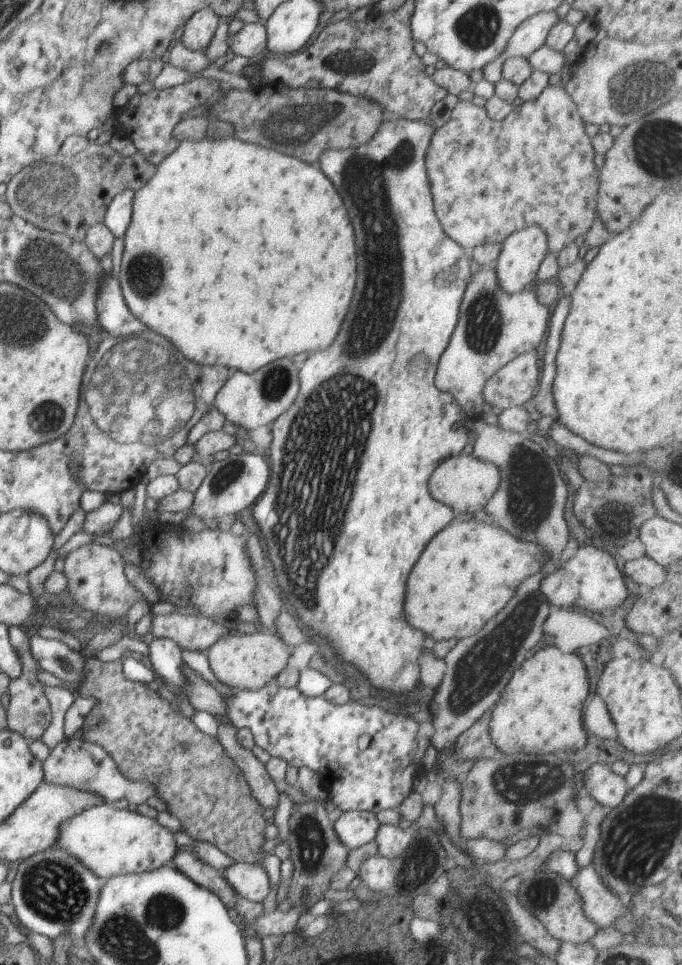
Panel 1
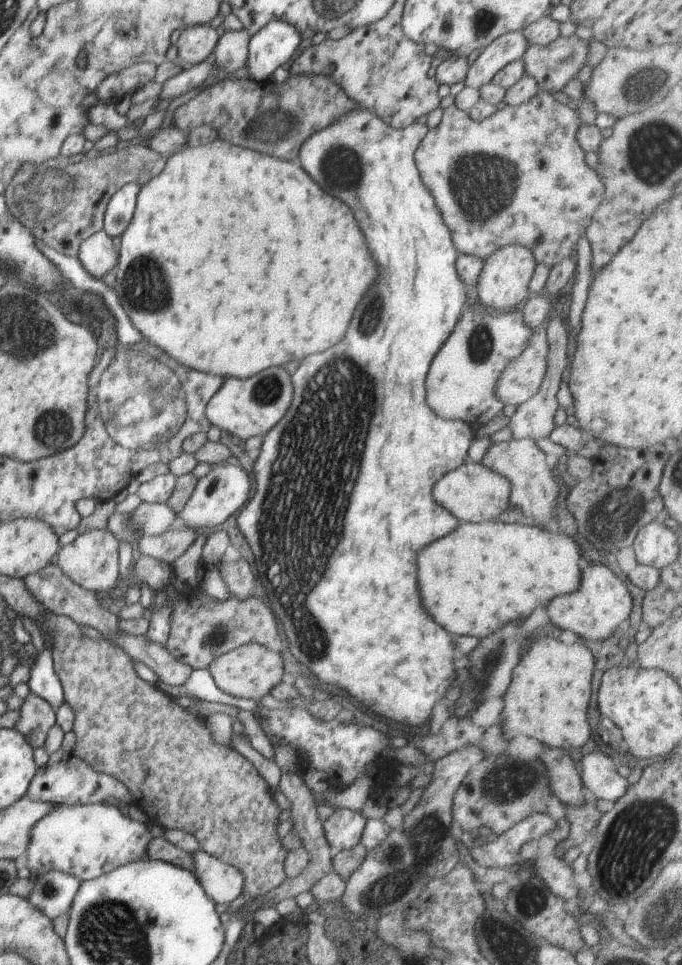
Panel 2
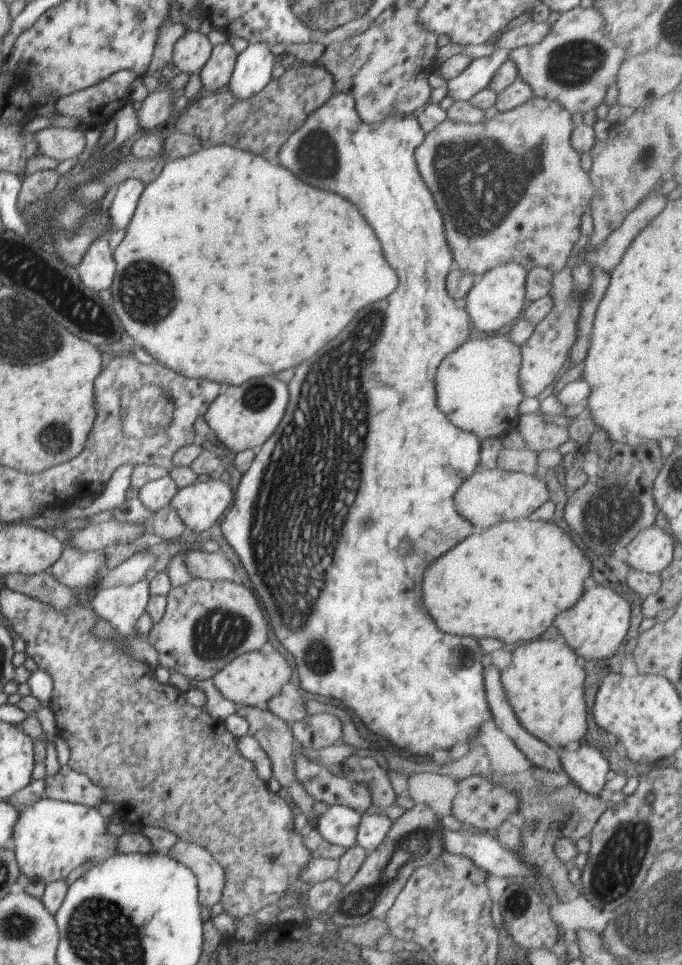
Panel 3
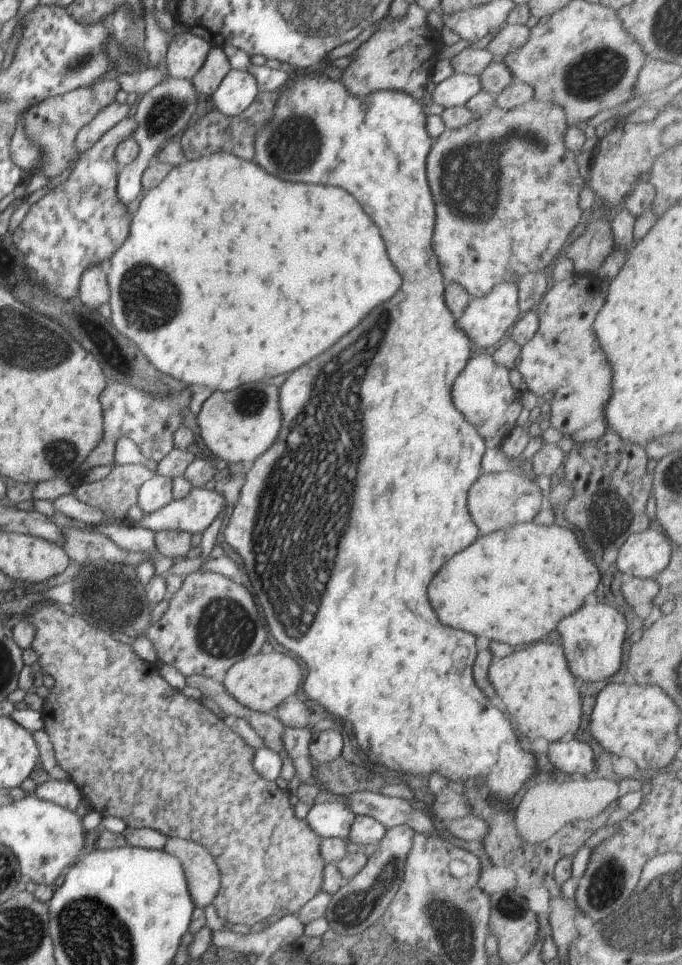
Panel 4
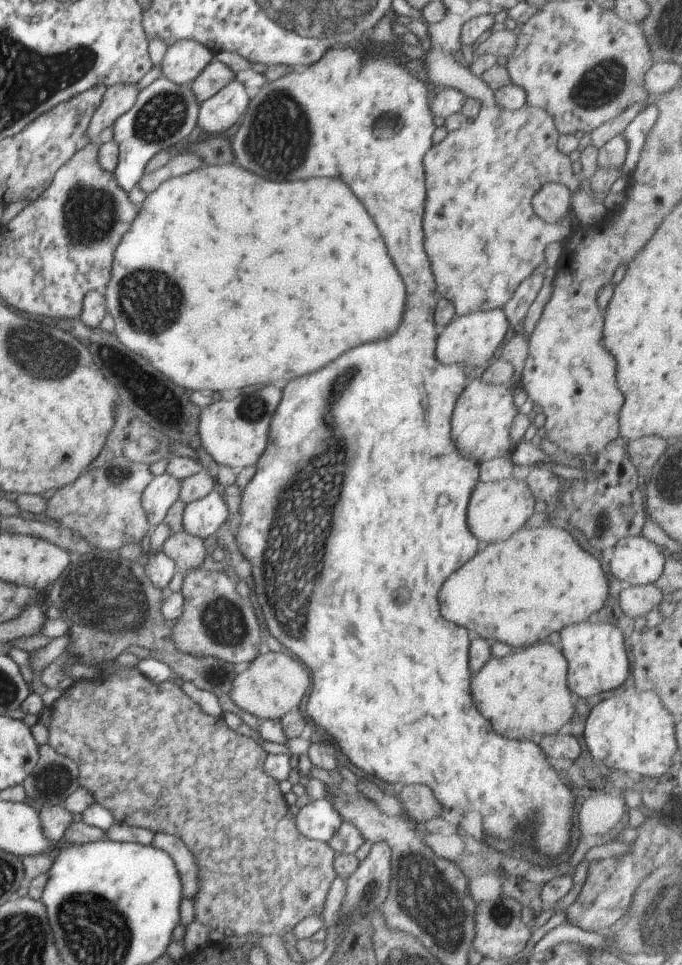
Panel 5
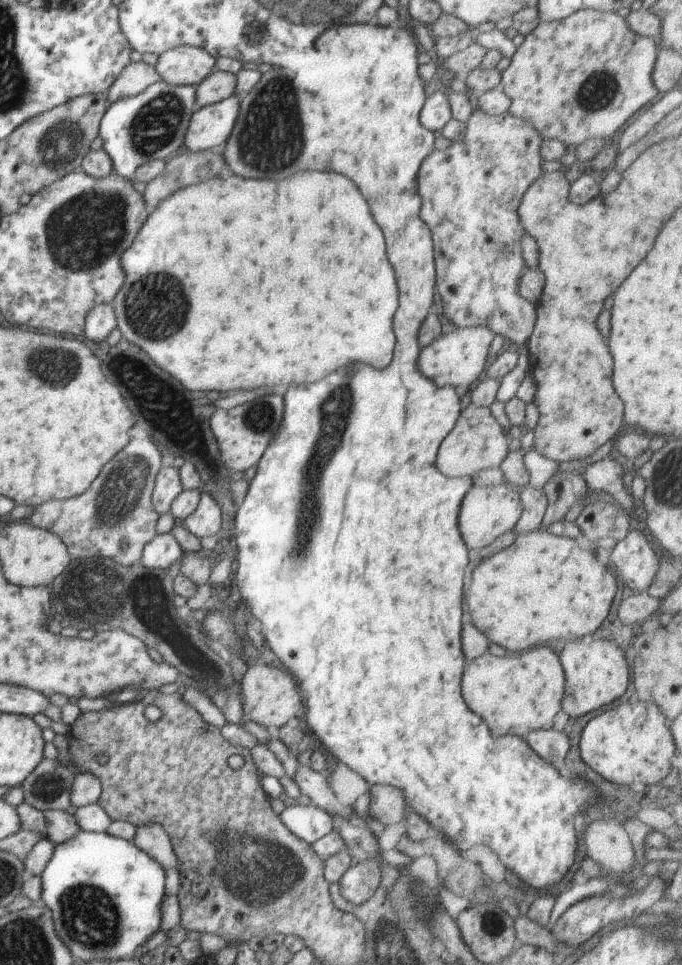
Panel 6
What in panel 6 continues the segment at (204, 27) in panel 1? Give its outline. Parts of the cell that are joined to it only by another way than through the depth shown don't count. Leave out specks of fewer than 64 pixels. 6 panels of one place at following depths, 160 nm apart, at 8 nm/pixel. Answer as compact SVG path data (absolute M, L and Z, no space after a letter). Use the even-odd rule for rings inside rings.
M190 45L177 46L159 55L155 69L168 84L200 84L215 67L215 58L204 49Z

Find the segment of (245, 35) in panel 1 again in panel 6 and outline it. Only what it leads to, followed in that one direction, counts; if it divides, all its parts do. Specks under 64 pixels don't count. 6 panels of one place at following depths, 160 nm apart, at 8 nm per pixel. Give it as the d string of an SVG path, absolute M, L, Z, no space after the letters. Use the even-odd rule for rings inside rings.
M214 70L198 85L195 94L195 110L207 107L235 94L237 75L229 72Z

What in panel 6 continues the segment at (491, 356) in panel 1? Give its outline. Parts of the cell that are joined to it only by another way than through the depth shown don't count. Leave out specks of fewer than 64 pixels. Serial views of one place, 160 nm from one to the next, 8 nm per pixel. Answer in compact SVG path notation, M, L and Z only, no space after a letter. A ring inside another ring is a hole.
M472 402L465 405L458 417L457 424L442 442L442 448L438 452L438 472L444 476L472 477L484 469L499 468L508 450L509 438L504 434L504 429L496 421L488 407L476 407Z

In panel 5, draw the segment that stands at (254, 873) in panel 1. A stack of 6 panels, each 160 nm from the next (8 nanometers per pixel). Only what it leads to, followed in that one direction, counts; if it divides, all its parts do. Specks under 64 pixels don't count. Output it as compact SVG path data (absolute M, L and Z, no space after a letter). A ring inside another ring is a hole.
M155 833L151 845L170 855L181 878L183 898L194 900L199 889L199 868L197 859L194 858L184 841L168 833Z

